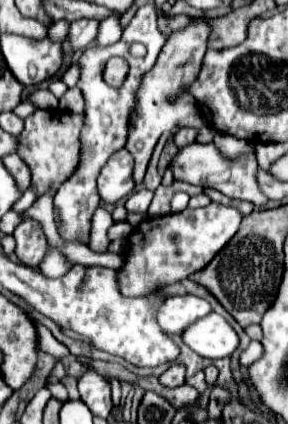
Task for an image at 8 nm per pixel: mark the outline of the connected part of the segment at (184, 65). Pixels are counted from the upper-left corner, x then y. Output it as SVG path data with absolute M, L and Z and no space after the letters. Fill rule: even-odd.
M191 18L191 22L183 30L177 30L177 32L171 34L167 44L159 52L159 58L157 58L155 66L143 78L143 84L137 92L139 102L137 102L137 108L133 110L133 116L131 116L129 140L125 144L125 148L135 158L135 172L133 172L135 186L143 182L145 168L147 168L149 158L153 154L153 148L155 148L155 144L157 144L157 140L163 132L173 130L175 126L195 126L195 128L199 128L199 126L205 124L195 100L189 94L181 92L181 88L191 84L201 70L201 62L203 62L203 56L205 56L205 50L207 50L209 32L211 32L209 18ZM171 94L179 94L175 104L169 104L169 100L167 100Z

